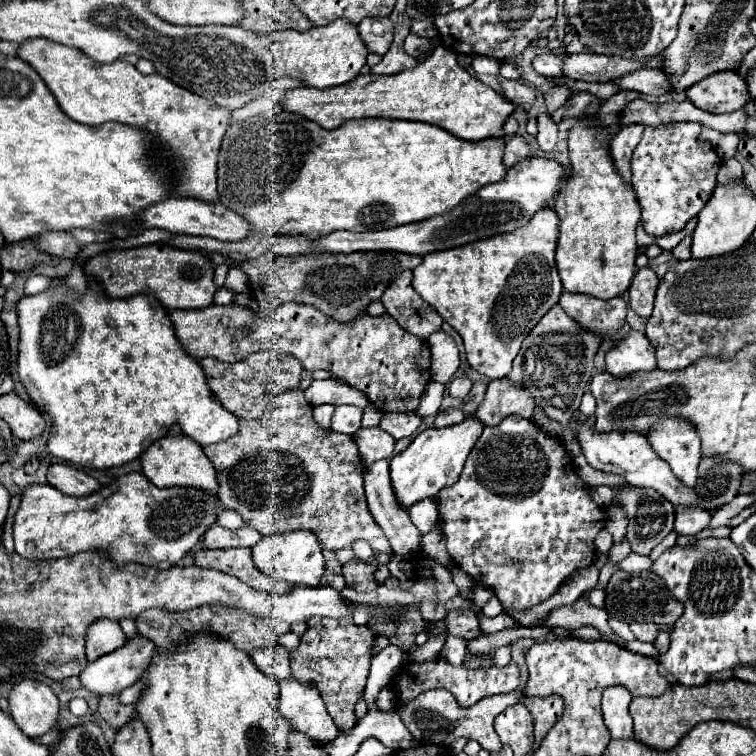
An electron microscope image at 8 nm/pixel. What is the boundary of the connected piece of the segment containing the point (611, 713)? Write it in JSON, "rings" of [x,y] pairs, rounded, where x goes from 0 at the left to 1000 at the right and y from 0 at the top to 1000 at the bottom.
{"rings":[[[806,907],[798,915],[798,950],[808,968],[808,976],[835,976],[837,952],[832,944],[835,915],[824,907]]]}

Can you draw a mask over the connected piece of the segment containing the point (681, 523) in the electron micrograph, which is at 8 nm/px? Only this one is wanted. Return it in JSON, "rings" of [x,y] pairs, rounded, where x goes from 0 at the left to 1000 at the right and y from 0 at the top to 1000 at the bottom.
{"rings":[[[896,672],[893,680],[893,704],[901,709],[919,709],[930,698],[938,696],[943,685],[943,677],[927,675],[927,672]]]}

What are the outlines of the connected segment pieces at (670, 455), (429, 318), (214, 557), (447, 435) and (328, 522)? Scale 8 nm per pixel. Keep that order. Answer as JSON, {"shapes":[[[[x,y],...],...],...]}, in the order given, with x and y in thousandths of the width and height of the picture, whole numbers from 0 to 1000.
{"shapes":[[[[880,550],[858,569],[856,582],[866,601],[888,616],[903,640],[919,643],[927,608],[927,579],[922,577],[917,558]]],[[[533,357],[507,386],[504,399],[533,437],[562,450],[567,442],[583,437],[586,421],[546,384],[544,368],[546,362]]],[[[300,725],[300,728],[261,728],[258,735],[258,749],[263,751],[282,751],[298,759],[306,759],[316,765],[319,770],[329,772],[337,780],[353,783],[353,786],[382,786],[390,772],[382,772],[369,765],[351,762],[343,751],[337,751],[332,741],[332,728],[327,725]]],[[[618,550],[612,558],[607,558],[602,563],[565,566],[565,569],[554,571],[549,577],[549,582],[530,601],[525,601],[517,608],[517,635],[520,635],[520,646],[522,646],[522,653],[530,664],[530,669],[538,675],[538,672],[544,672],[544,667],[549,667],[560,659],[578,656],[583,646],[602,640],[602,635],[607,635],[607,627],[612,622],[612,614],[615,614],[623,593],[634,582],[639,566],[642,566],[639,558]]],[[[388,513],[364,524],[358,537],[361,540],[345,548],[343,553],[313,550],[316,571],[295,585],[271,593],[274,606],[282,611],[287,622],[287,638],[290,638],[287,659],[292,669],[319,677],[324,693],[332,693],[337,701],[343,701],[345,709],[356,709],[377,701],[411,701],[419,706],[430,728],[448,728],[464,722],[470,717],[470,709],[475,709],[488,714],[493,730],[507,730],[517,735],[520,733],[517,720],[507,706],[507,701],[496,693],[485,672],[485,661],[480,651],[483,616],[478,611],[470,582],[459,574],[446,574],[446,571],[438,571],[433,577],[417,561],[414,540],[403,529],[398,513]]]]}

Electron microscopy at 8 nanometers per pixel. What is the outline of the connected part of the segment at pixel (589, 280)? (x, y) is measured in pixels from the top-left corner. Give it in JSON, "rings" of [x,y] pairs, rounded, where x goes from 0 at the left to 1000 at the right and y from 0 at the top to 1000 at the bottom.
{"rings":[[[819,122],[800,132],[792,146],[774,159],[763,159],[753,172],[753,212],[755,228],[734,262],[734,278],[742,288],[737,323],[737,357],[750,386],[779,389],[795,397],[821,392],[840,362],[840,299],[848,291],[845,267],[835,243],[829,243],[811,220],[806,188],[787,185],[792,169],[816,175],[819,148],[829,135],[845,130],[840,122]]]}

